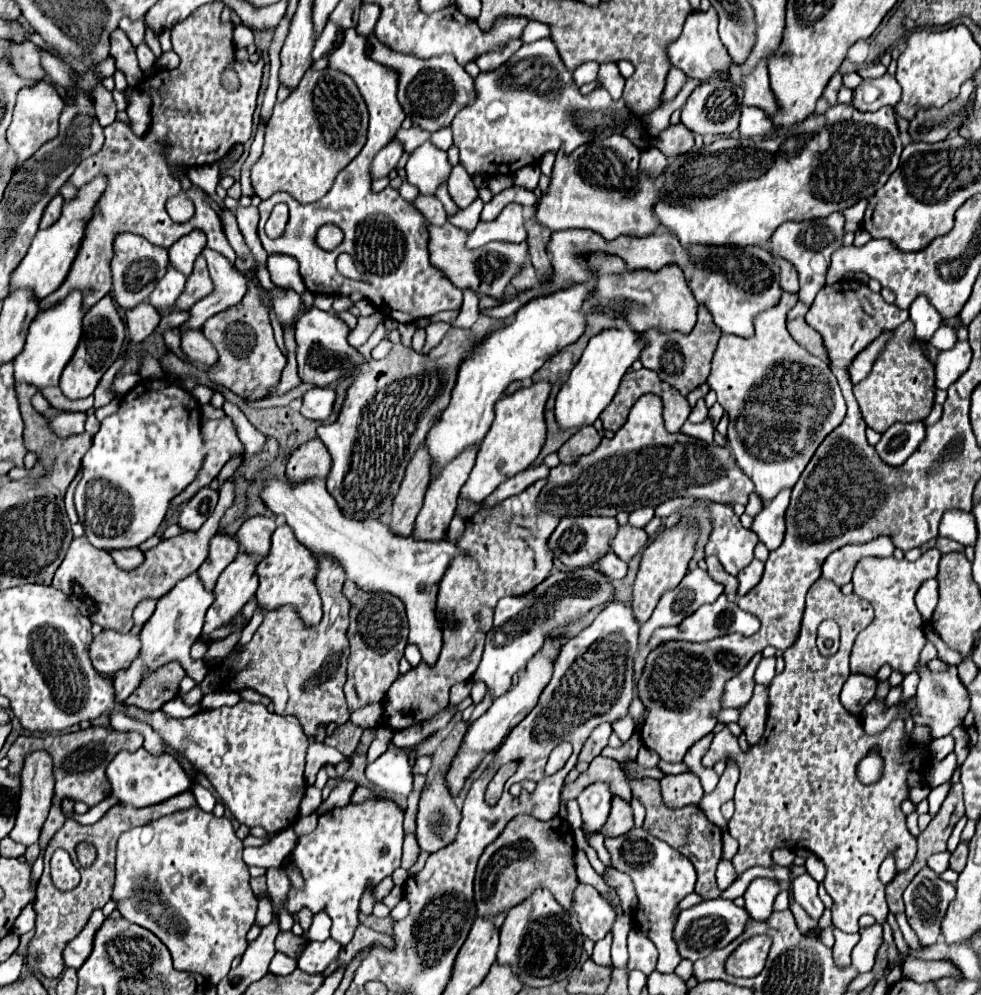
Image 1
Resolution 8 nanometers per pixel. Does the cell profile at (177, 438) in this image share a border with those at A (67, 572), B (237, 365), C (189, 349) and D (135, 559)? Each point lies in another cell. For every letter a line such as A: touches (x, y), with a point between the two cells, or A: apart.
A: touches (94, 545)
B: apart
C: apart
D: touches (123, 548)

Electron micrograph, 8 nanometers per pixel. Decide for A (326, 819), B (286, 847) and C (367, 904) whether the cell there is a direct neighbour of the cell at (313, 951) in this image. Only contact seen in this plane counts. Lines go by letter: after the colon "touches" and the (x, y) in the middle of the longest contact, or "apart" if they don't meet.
A: touches (336, 941)
B: apart
C: apart

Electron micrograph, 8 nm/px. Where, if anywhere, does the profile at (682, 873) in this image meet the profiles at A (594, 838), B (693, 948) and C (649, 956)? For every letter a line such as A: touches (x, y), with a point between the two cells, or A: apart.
A: touches (607, 851)
B: touches (675, 939)
C: touches (652, 942)

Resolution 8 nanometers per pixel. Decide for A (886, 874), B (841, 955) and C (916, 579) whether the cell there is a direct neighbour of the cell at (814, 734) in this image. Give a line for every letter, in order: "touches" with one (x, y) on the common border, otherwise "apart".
A: touches (881, 864)
B: touches (843, 930)
C: touches (862, 629)

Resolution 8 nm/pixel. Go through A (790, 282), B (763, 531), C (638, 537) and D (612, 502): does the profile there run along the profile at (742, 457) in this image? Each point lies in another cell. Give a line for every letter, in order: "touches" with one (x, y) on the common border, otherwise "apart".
A: touches (790, 292)
B: touches (778, 493)
C: apart
D: touches (740, 467)

